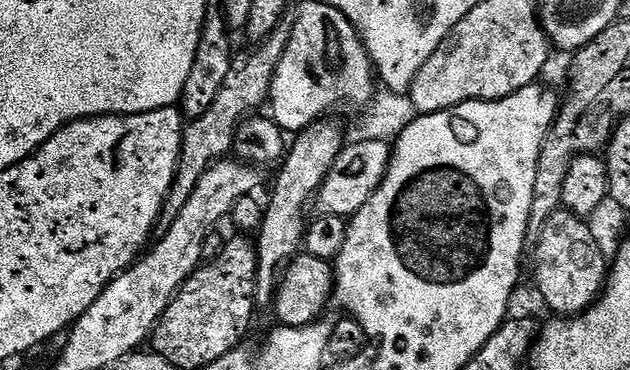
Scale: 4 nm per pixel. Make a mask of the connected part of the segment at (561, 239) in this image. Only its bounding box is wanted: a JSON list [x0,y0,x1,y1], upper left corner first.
[534,208,610,316]

